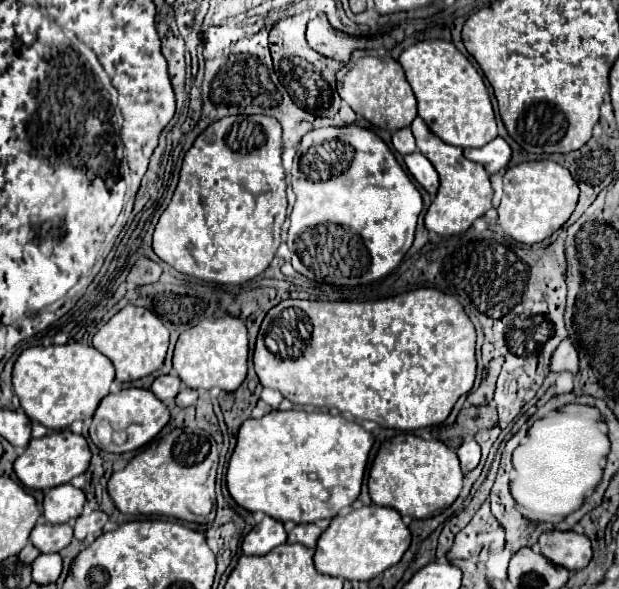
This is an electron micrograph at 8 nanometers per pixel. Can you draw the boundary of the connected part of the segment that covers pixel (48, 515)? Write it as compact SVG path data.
M61 484L51 488L45 494L43 500L43 518L51 524L63 524L63 522L75 522L83 508L85 508L85 492L71 486L71 484Z

